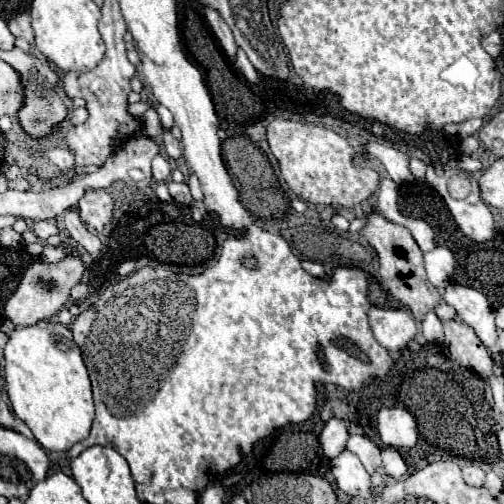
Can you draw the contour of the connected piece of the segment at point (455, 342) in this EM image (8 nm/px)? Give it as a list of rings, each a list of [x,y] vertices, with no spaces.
[[[459,320],[445,322],[445,334],[447,334],[445,340],[447,346],[453,348],[453,360],[457,360],[461,366],[473,370],[479,376],[485,378],[493,376],[495,364],[487,362],[487,358],[491,358],[487,348],[467,324]]]

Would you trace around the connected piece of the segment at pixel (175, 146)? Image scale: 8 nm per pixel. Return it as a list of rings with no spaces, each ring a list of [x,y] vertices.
[[[165,130],[163,133],[163,146],[171,158],[176,160],[180,157],[181,150],[179,141],[173,138],[169,130]]]

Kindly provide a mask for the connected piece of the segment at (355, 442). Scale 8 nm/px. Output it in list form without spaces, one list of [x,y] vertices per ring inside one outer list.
[[[349,438],[346,448],[359,456],[359,460],[363,462],[363,466],[370,475],[382,464],[381,450],[367,438]]]

